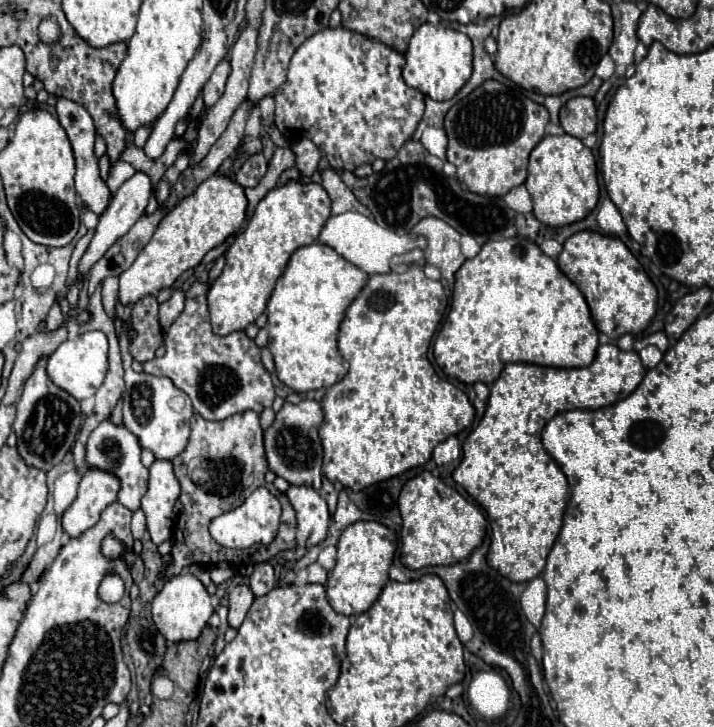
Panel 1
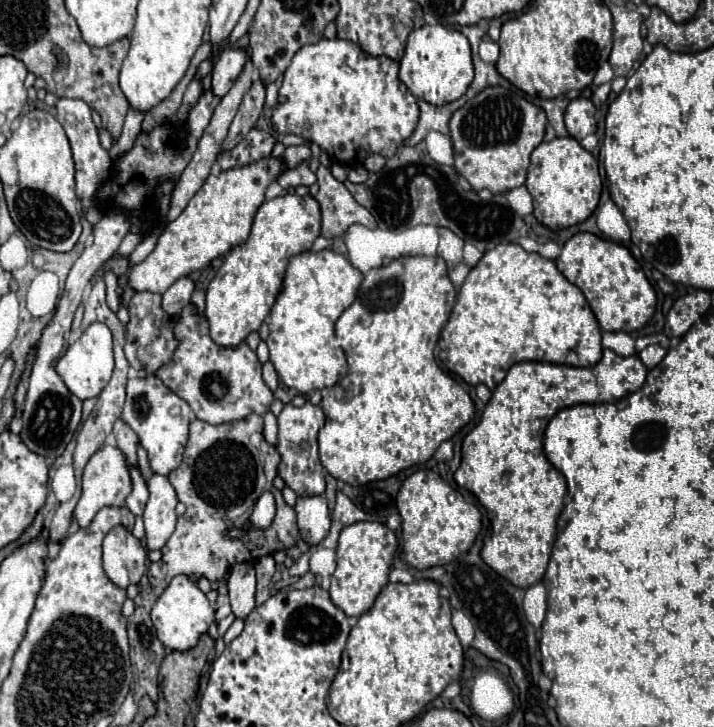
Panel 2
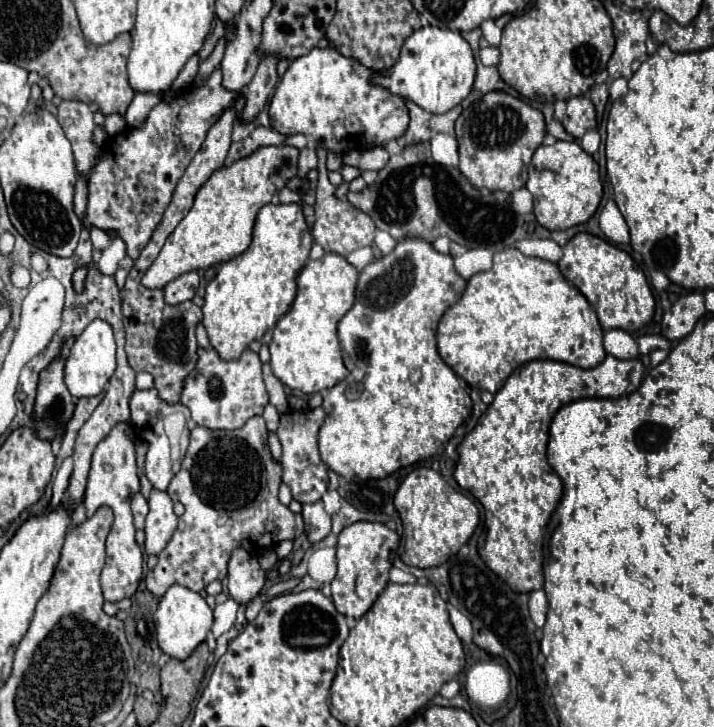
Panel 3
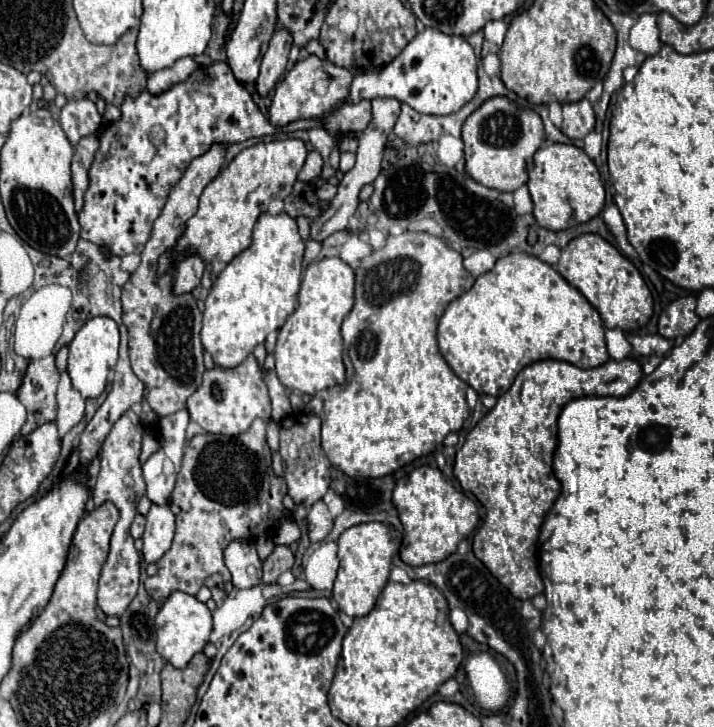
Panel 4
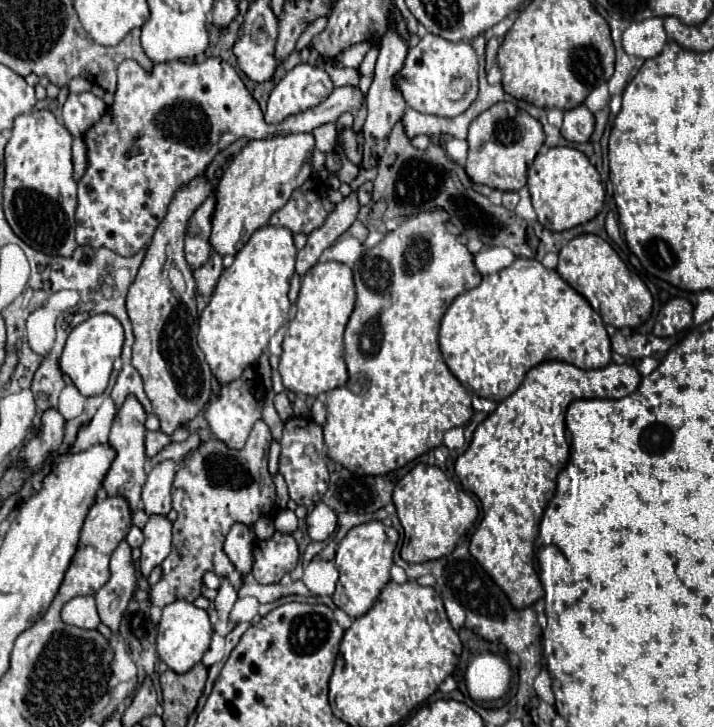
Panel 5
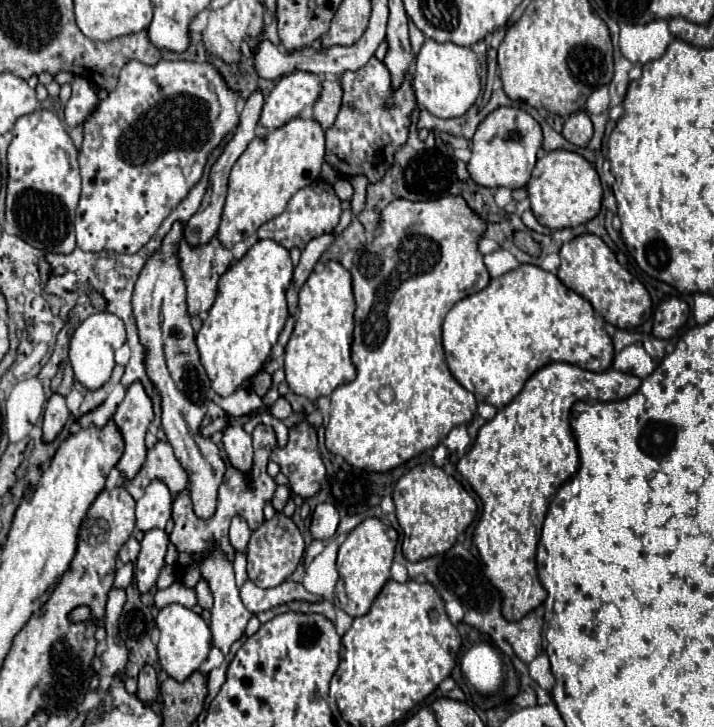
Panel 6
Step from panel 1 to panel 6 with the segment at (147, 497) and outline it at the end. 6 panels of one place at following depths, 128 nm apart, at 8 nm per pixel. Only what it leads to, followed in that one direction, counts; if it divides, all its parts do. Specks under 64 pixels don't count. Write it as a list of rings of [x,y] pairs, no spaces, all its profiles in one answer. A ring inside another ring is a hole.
[[[154,528],[144,534],[142,540],[142,550],[136,560],[136,586],[140,594],[146,594],[158,580],[160,570],[164,566],[164,556],[166,556],[166,546],[168,546],[168,536],[164,530]]]

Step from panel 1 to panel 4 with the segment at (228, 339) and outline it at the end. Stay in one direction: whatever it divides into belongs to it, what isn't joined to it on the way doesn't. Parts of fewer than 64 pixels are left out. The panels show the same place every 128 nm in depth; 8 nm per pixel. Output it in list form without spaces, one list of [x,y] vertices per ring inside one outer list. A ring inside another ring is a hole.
[[[248,356],[240,366],[224,370],[214,368],[206,370],[202,386],[188,398],[188,412],[190,420],[198,422],[210,434],[224,434],[224,436],[240,436],[244,434],[256,418],[270,420],[270,396],[262,378],[262,370],[256,364],[254,356]]]

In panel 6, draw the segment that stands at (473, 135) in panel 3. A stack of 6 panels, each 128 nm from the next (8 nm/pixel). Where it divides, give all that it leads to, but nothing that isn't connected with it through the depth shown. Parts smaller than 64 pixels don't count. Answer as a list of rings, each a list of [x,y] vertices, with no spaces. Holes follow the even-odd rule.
[[[510,106],[496,108],[484,122],[480,122],[472,138],[472,158],[468,162],[468,172],[476,184],[486,188],[522,188],[530,180],[540,146],[542,130],[530,114]]]

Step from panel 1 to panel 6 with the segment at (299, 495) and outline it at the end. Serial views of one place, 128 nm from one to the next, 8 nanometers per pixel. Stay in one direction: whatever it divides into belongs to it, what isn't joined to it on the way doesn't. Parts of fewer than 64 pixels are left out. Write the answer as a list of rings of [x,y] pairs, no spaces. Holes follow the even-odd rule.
[[[318,504],[312,512],[312,524],[310,524],[310,532],[314,538],[318,540],[326,540],[332,538],[336,534],[340,516],[338,510],[332,504]]]

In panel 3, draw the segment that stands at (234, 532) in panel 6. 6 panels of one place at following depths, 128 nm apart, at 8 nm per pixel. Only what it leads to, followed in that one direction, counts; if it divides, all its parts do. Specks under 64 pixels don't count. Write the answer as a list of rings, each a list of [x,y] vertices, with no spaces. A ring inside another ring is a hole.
[[[236,548],[228,562],[228,590],[230,596],[240,602],[248,604],[256,598],[266,582],[264,570],[258,564],[258,558],[246,552],[244,548]]]

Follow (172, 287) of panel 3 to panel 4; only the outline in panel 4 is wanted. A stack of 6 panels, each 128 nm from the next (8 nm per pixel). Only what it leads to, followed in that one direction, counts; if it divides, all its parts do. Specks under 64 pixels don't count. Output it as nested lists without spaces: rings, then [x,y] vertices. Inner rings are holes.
[[[186,252],[184,260],[178,264],[178,270],[174,274],[174,294],[192,292],[202,278],[206,264],[196,252]]]

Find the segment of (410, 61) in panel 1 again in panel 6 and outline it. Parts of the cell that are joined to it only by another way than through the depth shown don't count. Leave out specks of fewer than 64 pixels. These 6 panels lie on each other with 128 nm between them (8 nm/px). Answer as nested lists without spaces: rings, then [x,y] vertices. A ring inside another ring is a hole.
[[[426,38],[416,58],[416,78],[412,88],[416,102],[438,118],[456,118],[466,114],[480,94],[476,54],[472,52],[472,48],[462,48],[452,42],[440,44]],[[138,60],[128,62],[120,72],[118,86],[84,122],[84,142],[80,146],[82,194],[74,220],[78,248],[84,252],[138,252],[156,234],[170,210],[176,208],[200,180],[208,154],[236,128],[236,98],[238,94],[226,88],[222,76],[210,64],[160,60],[154,66],[146,66]]]

